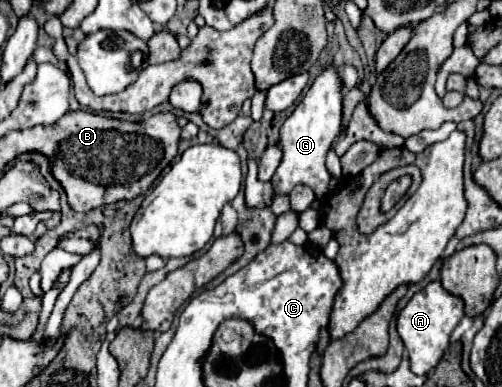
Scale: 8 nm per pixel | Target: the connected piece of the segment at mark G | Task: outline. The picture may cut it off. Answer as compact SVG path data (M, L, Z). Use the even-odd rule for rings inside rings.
M334 66L324 68L324 72L312 82L310 90L298 102L294 112L286 118L280 128L280 144L282 144L282 162L272 176L272 186L276 194L290 194L290 190L298 184L306 184L314 190L318 198L328 194L328 186L332 176L328 174L324 160L330 150L334 138L342 130L342 78Z

